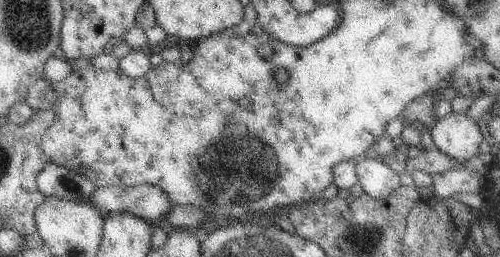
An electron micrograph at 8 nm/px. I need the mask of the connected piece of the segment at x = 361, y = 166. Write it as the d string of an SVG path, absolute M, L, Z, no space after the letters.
M358 159L355 173L364 192L376 200L387 199L401 186L399 175L378 159Z

